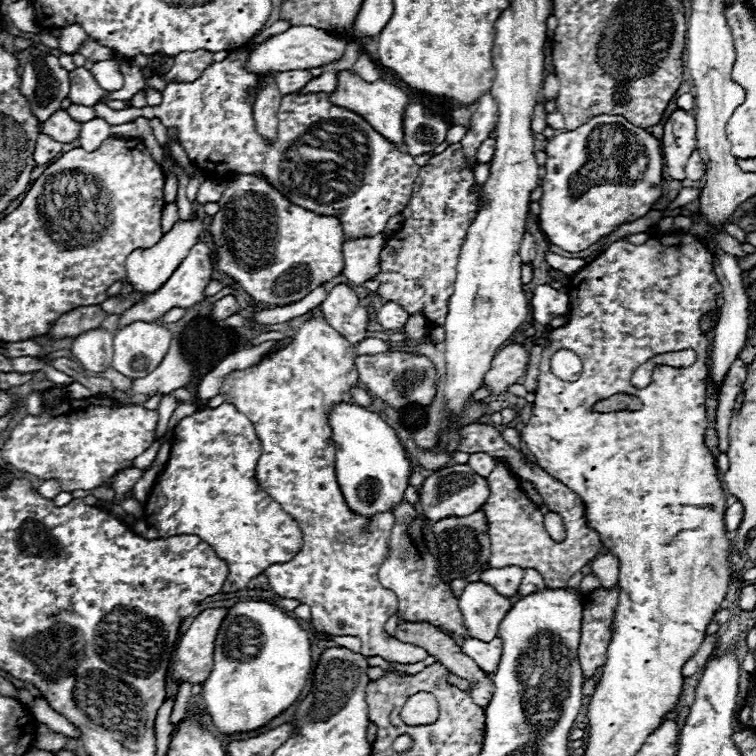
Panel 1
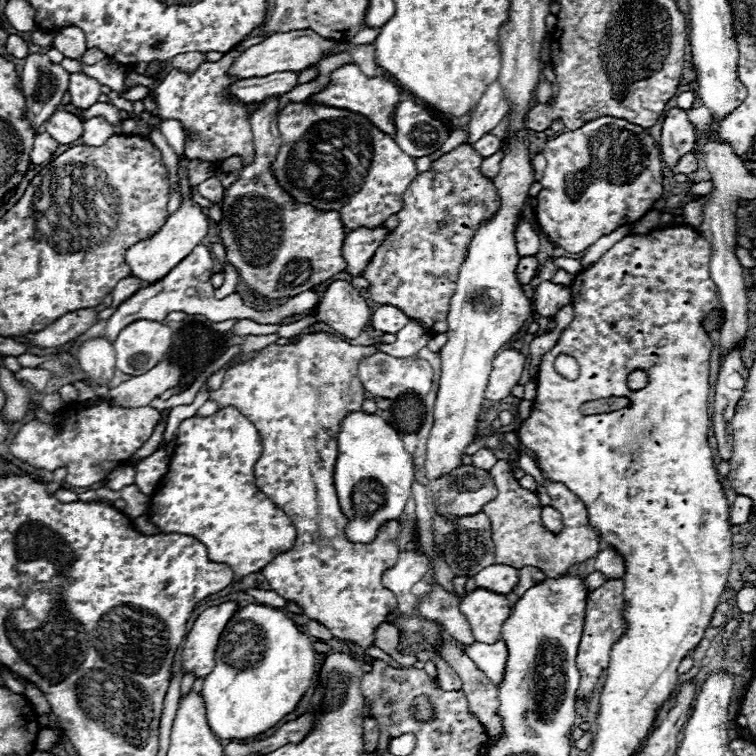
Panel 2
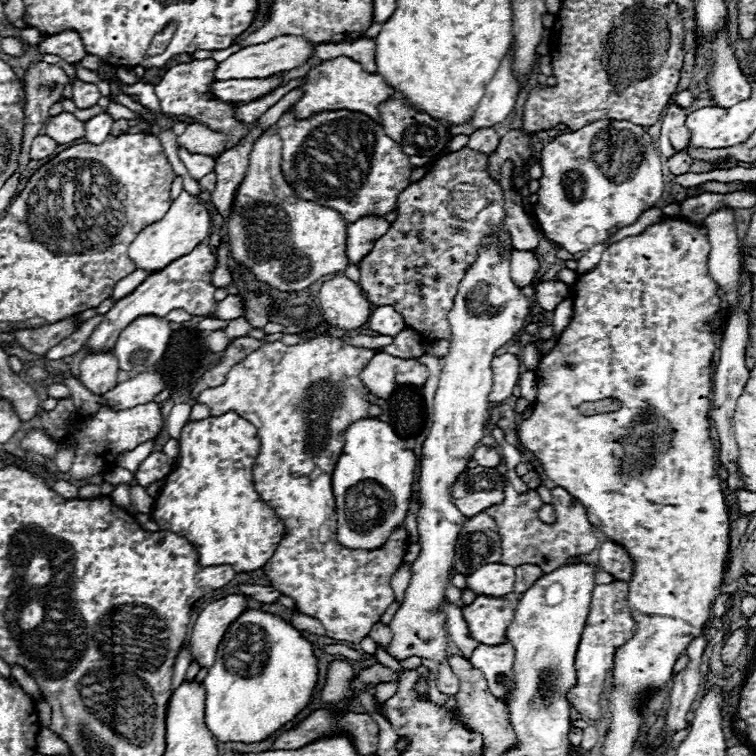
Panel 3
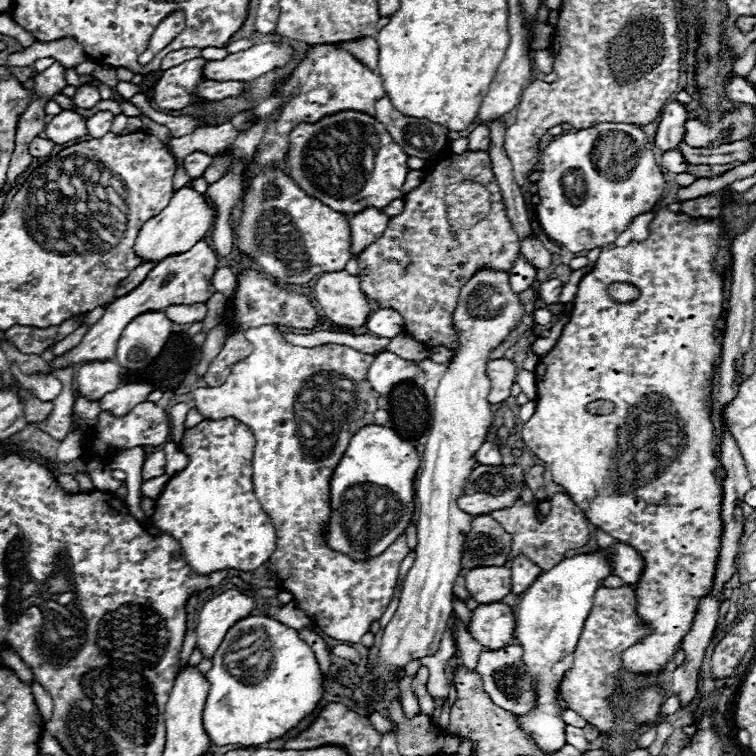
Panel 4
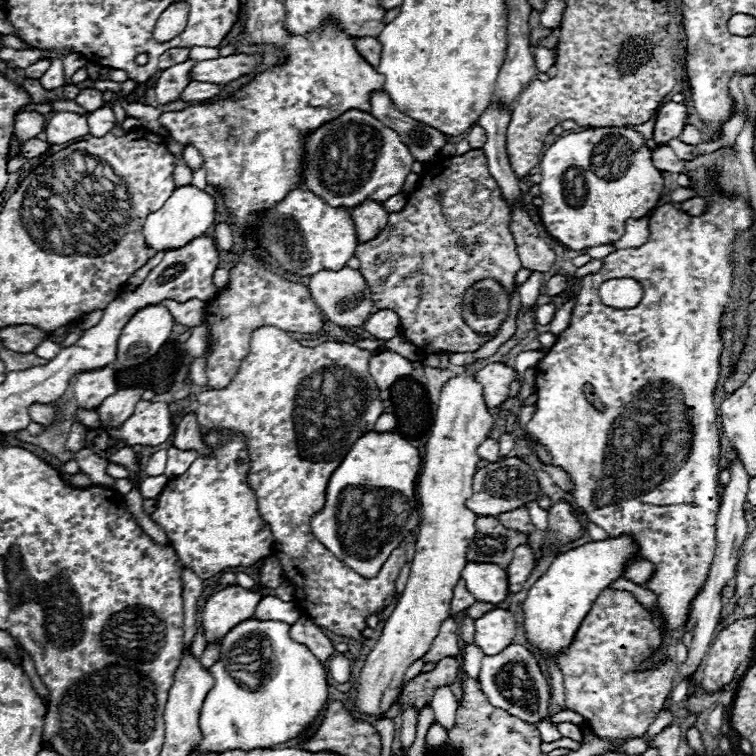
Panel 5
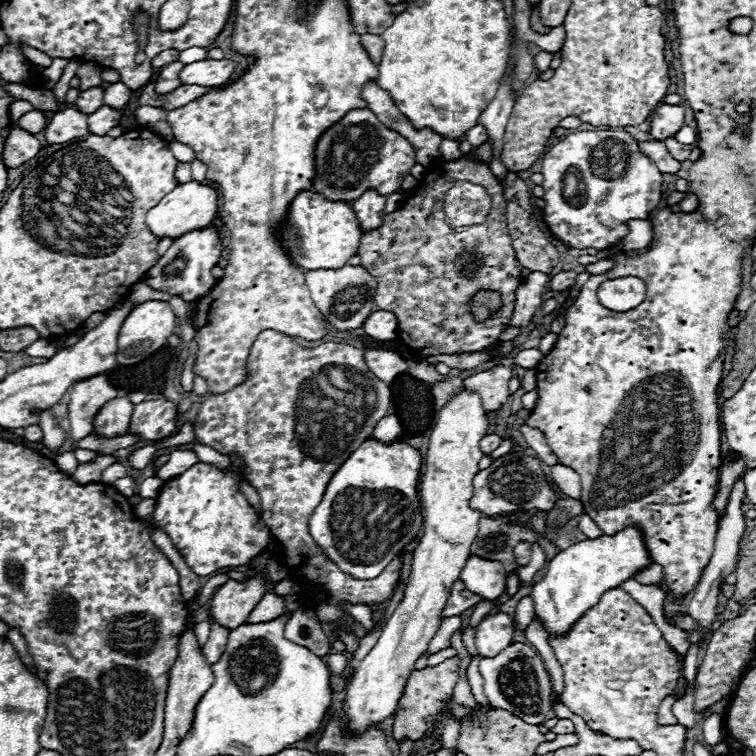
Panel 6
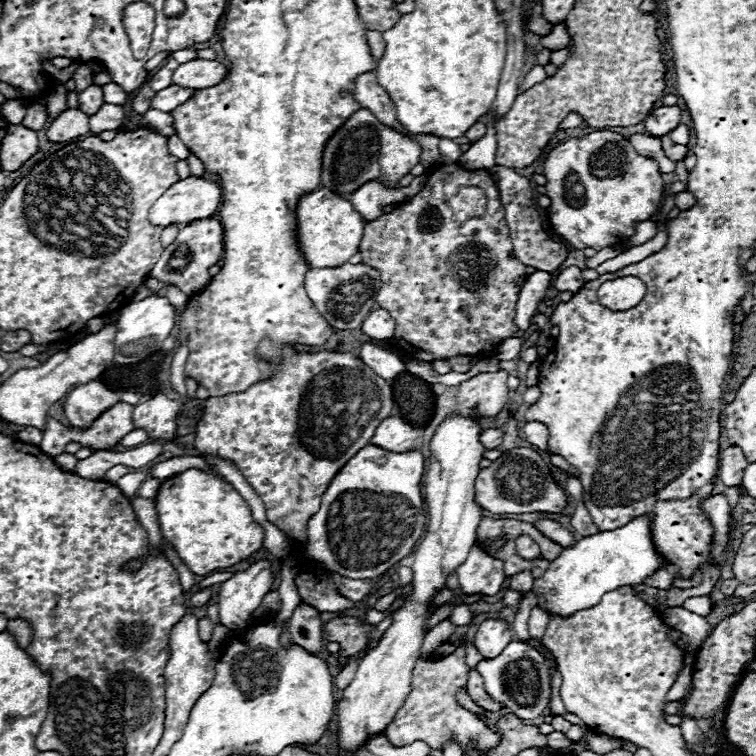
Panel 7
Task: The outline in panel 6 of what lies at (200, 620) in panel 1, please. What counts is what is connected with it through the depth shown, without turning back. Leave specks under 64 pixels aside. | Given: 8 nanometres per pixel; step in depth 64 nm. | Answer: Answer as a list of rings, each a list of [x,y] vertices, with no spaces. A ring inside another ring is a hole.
[[[262,576],[250,578],[246,584],[228,580],[210,600],[210,616],[224,628],[236,628],[244,624],[254,606],[266,594],[266,582]]]

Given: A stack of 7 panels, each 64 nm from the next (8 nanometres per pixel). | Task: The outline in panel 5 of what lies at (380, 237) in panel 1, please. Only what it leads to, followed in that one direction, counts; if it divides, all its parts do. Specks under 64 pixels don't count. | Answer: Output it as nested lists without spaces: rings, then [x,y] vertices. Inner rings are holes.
[[[366,200],[364,204],[352,208],[350,216],[354,220],[358,244],[362,244],[364,240],[372,240],[372,236],[378,236],[388,222],[388,216],[382,204],[372,202],[372,200]]]

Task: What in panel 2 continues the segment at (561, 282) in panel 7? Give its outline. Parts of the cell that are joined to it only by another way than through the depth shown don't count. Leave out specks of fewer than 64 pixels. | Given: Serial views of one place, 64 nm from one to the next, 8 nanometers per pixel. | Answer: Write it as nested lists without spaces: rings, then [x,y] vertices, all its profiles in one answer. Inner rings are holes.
[[[542,282],[536,292],[534,292],[534,310],[542,318],[554,318],[554,314],[570,304],[570,288],[562,284],[552,284],[552,282]]]

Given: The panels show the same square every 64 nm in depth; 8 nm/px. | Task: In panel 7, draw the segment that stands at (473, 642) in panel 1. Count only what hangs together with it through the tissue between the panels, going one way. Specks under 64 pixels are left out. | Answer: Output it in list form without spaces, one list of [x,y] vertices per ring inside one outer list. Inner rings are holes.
[[[512,642],[512,644],[508,644],[508,648],[504,648],[504,652],[500,652],[500,656],[496,656],[492,660],[480,660],[476,670],[484,678],[484,690],[496,702],[502,702],[508,712],[516,714],[522,720],[534,720],[534,718],[542,718],[546,714],[550,696],[552,696],[548,662],[530,644]]]

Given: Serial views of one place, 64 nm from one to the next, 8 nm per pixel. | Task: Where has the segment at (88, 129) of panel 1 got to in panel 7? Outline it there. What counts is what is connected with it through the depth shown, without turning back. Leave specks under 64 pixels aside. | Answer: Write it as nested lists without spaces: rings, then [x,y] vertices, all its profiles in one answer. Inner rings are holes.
[[[104,104],[100,108],[100,112],[96,112],[96,114],[90,116],[90,132],[100,134],[104,130],[118,130],[118,126],[122,124],[122,120],[124,120],[124,114],[122,114],[120,106]]]

